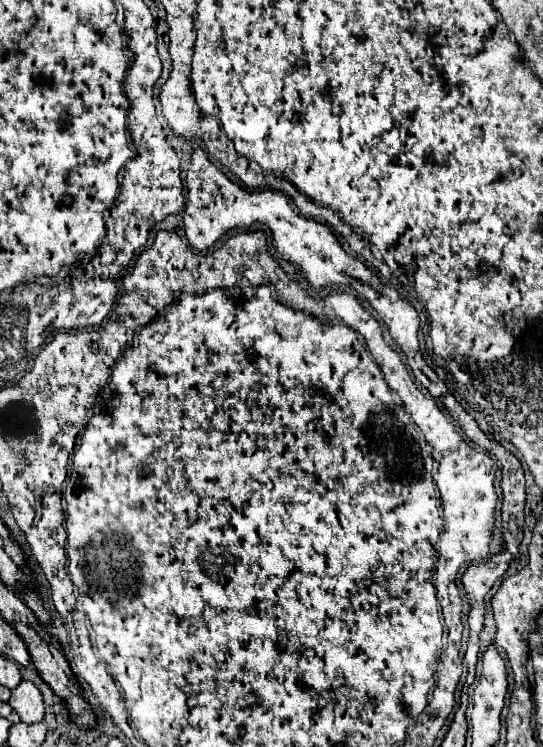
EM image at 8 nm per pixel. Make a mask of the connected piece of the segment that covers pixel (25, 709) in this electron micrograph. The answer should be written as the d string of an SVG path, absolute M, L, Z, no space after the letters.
M22 680L20 686L12 690L12 698L8 700L8 704L14 708L24 724L34 724L44 718L42 694L32 682Z

